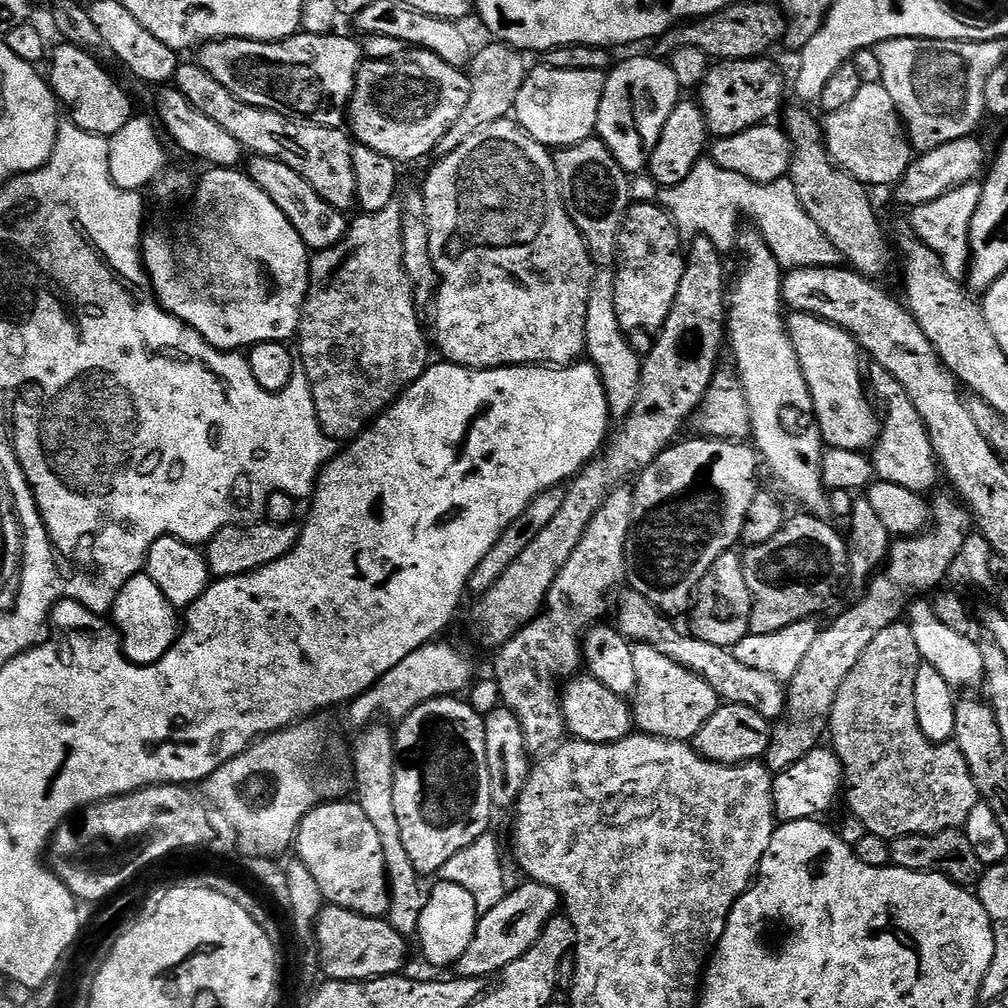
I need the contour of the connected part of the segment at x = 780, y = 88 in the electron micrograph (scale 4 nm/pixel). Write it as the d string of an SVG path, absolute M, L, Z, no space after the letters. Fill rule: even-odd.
M772 58L721 60L709 67L698 89L698 102L704 109L705 120L713 137L738 135L752 127L767 124L780 107L785 107L784 72L768 59Z

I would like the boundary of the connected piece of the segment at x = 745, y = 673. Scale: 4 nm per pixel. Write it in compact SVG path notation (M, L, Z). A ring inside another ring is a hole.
M646 591L639 592L624 592L619 593L620 601L615 601L614 612L616 608L616 620L614 619L615 627L619 628L620 633L630 641L635 642L640 646L656 648L659 652L664 652L670 658L674 658L676 662L692 669L693 672L699 673L700 676L705 676L711 685L714 685L717 692L727 703L730 704L749 704L755 708L759 708L761 712L769 717L776 718L781 715L780 711L786 708L786 688L781 681L772 676L769 672L763 672L760 669L754 669L742 662L736 657L735 651L716 646L710 642L702 642L697 636L676 632L676 628L671 624L673 622L667 615L661 612L660 608L647 597Z

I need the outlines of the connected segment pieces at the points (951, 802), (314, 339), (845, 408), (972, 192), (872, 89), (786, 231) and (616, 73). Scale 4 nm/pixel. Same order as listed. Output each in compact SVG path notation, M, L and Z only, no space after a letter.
M901 622L886 626L886 630L882 630L882 634L878 634L878 638L874 638L874 642L870 642L870 646L866 646L866 654L862 654L862 658L858 658L858 666L854 666L854 670L850 670L850 674L846 674L846 682L842 682L842 686L838 690L838 698L834 698L832 715L828 718L828 728L830 729L830 736L832 732L833 740L831 743L834 745L836 755L844 762L847 786L846 800L848 796L848 804L852 807L850 809L851 815L862 818L862 822L866 822L868 831L873 836L895 838L910 834L934 834L947 828L963 829L970 818L970 810L974 810L974 806L981 803L982 800L980 787L976 785L976 780L972 777L972 770L959 744L955 742L934 744L922 732L922 726L916 713L916 679L921 663L918 642L912 633L911 623Z
M394 199L382 210L360 214L337 244L319 249L310 260L308 298L300 313L299 355L312 384L320 424L340 442L365 432L430 366L428 340L416 313L418 296L404 265L403 233L404 205Z
M792 312L787 317L788 333L795 342L799 362L804 367L804 377L812 400L820 415L827 447L865 451L875 445L882 427L878 415L866 396L862 380L864 354L851 332L832 320L811 316L809 312Z
M979 183L963 184L942 198L913 209L910 214L915 230L913 233L938 253L944 269L955 280L961 281L971 265L971 228L974 214L981 202L981 190Z
M881 81L863 84L849 106L829 113L824 120L824 132L833 161L866 186L893 187L903 179L914 159L900 109Z
M701 158L686 179L665 187L663 192L662 203L671 212L681 233L709 236L722 250L727 250L735 242L736 223L745 209L763 214L767 232L765 235L769 239L780 237L776 241L776 260L781 269L832 266L839 259L839 249L825 236L814 218L809 216L800 201L796 185L790 178L758 183L742 173L723 169L711 158Z
M632 56L619 64L620 61L604 81L596 132L621 166L629 174L636 174L651 165L658 138L662 138L670 114L682 99L682 89L678 78L674 78L671 63L663 64L652 56Z

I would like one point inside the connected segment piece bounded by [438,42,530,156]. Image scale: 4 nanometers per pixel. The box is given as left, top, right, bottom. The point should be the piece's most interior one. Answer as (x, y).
(497, 72)

